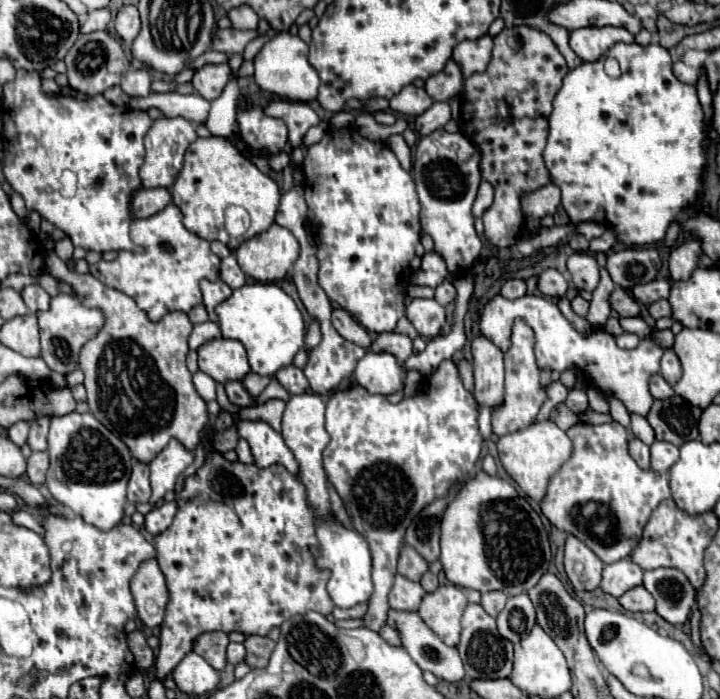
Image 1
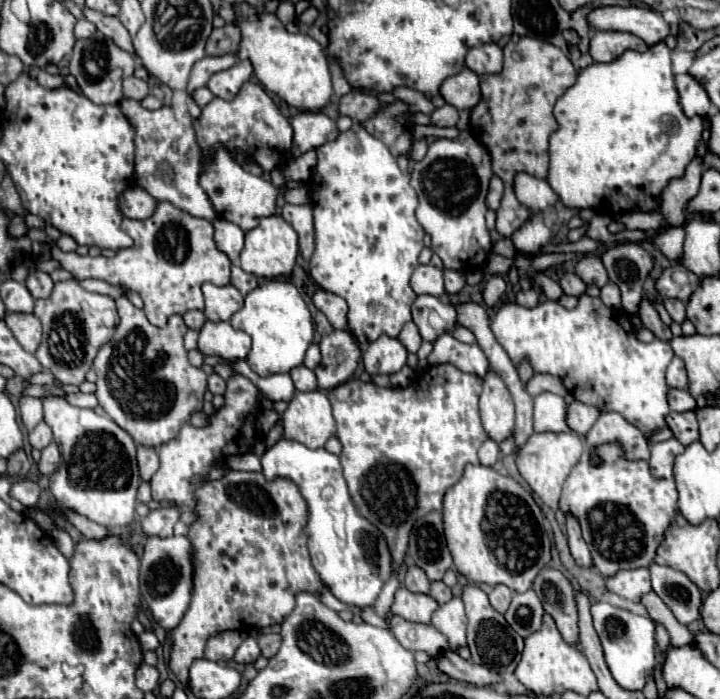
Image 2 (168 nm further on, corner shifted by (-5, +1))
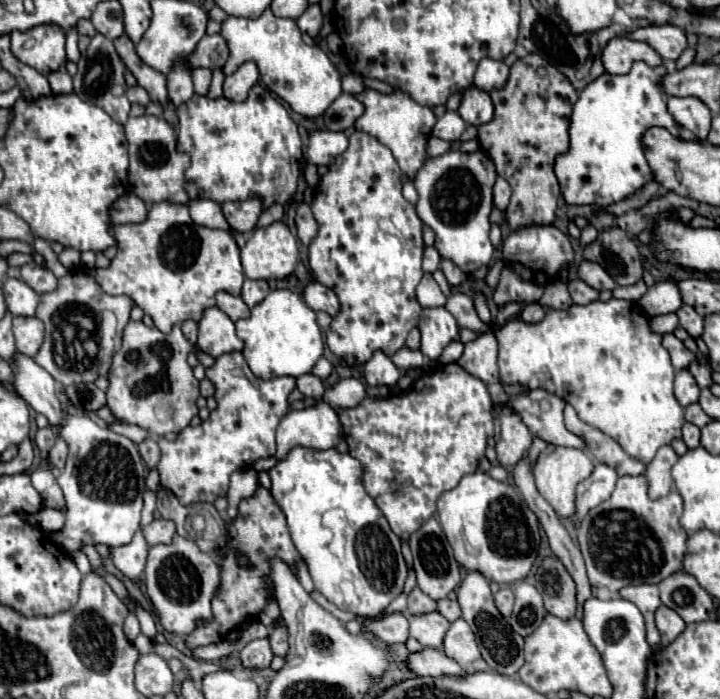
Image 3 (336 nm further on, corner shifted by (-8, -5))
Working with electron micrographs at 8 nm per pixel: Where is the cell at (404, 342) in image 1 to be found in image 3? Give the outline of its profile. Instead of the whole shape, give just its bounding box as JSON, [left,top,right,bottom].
[364,352,402,386]

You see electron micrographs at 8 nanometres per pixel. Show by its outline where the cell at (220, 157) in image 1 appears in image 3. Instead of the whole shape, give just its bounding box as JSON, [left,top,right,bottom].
[222,198,262,234]

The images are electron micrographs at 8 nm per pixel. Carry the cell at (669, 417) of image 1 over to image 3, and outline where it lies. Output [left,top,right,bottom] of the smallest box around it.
[682,422,700,448]

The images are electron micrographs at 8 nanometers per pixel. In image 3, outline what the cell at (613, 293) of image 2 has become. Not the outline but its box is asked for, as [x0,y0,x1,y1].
[614,280,646,302]

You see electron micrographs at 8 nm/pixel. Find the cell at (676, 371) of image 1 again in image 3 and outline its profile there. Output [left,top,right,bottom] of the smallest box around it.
[674,370,700,408]

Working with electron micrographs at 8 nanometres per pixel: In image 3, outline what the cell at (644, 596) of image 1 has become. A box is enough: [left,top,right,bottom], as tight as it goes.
[656,606,684,648]

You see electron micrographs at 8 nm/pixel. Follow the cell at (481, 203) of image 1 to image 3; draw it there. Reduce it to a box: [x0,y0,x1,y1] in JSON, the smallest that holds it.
[494,178,512,212]

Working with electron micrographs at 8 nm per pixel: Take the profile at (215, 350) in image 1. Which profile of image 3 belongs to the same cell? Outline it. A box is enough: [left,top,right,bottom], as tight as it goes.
[198,306,244,358]

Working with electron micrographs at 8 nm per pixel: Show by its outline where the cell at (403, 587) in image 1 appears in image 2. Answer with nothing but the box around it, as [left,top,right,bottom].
[391,582,437,624]

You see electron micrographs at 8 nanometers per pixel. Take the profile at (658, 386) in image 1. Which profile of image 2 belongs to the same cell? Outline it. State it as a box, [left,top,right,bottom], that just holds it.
[669,388,695,412]

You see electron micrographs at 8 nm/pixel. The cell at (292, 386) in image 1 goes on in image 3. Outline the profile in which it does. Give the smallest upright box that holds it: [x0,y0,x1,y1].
[296,374,324,400]

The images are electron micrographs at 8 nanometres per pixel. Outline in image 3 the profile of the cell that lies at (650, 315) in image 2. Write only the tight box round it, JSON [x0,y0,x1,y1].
[664,334,696,370]

